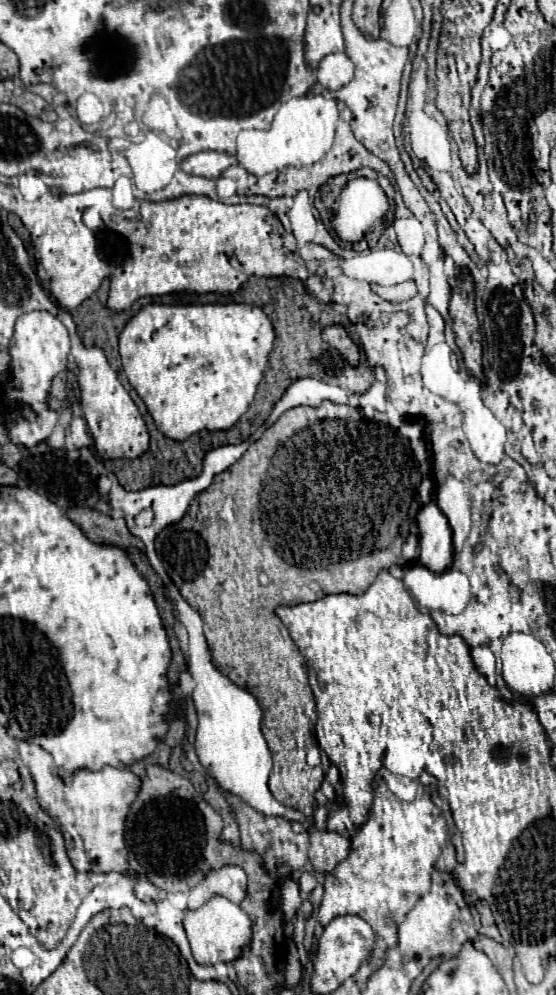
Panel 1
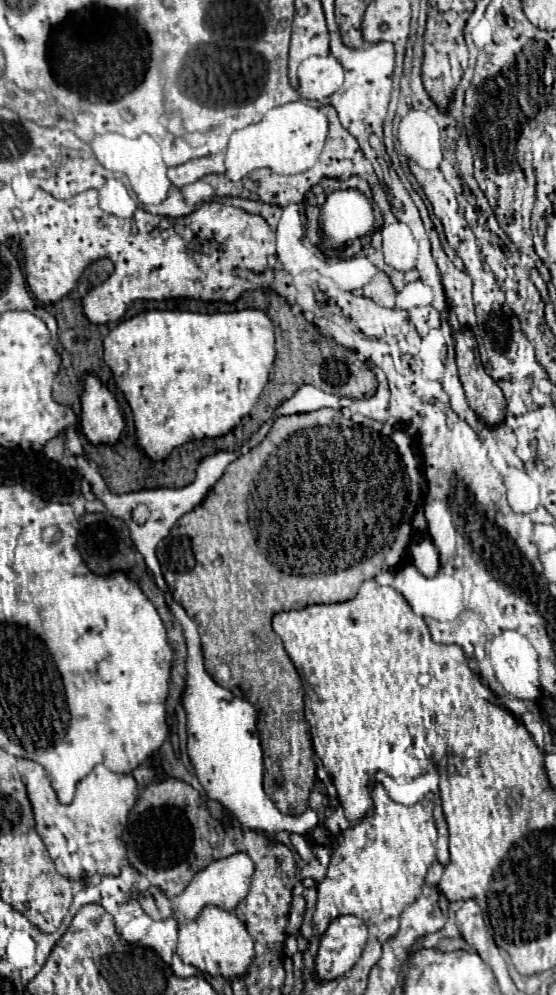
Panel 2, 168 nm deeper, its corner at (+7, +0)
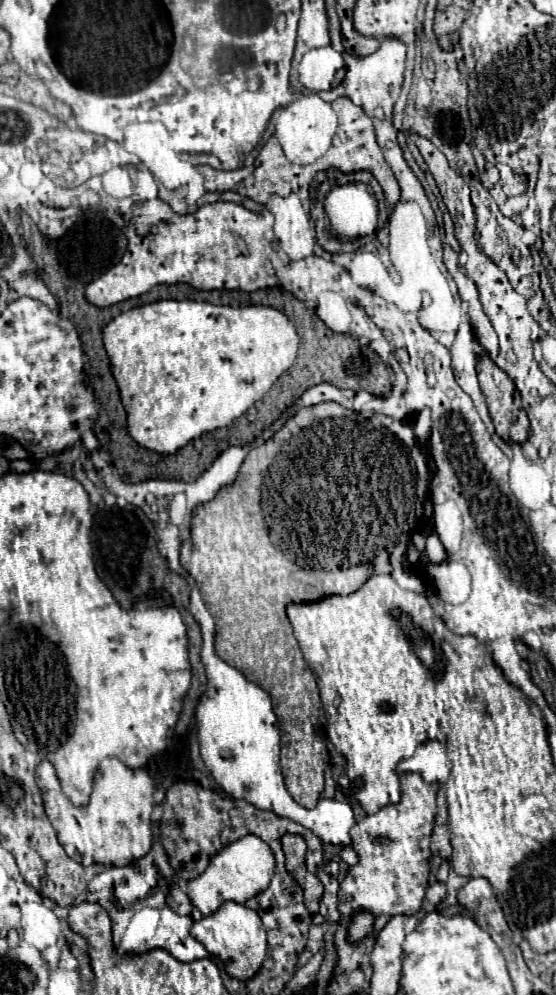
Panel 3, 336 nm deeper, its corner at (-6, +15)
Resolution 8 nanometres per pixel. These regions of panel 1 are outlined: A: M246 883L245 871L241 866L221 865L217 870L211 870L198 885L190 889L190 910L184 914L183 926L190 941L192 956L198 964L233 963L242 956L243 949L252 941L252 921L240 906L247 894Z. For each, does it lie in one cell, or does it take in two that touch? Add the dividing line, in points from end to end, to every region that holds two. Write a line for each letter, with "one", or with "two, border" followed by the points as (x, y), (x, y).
A: two, border (239, 905), (221, 895), (213, 895), (201, 906), (190, 910)

